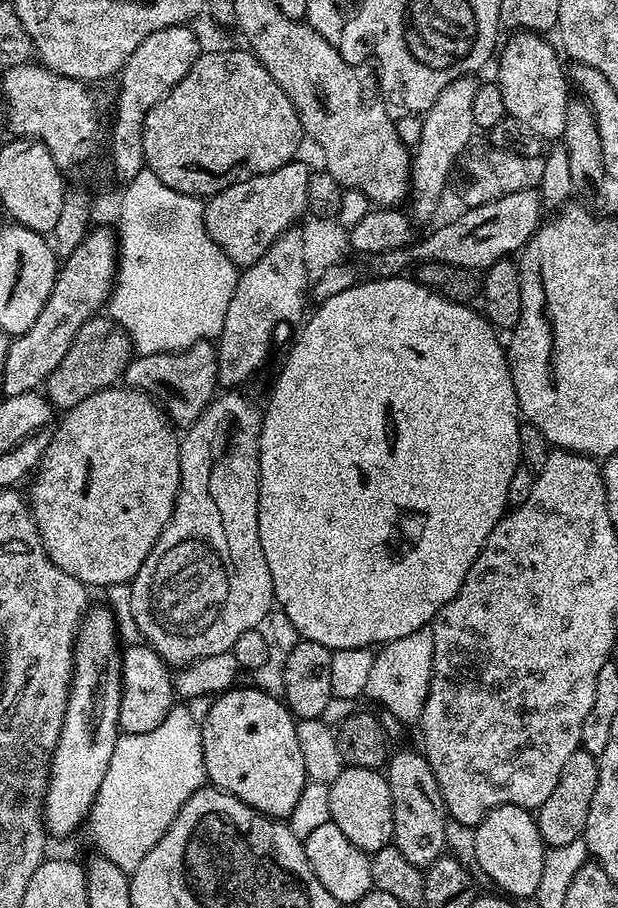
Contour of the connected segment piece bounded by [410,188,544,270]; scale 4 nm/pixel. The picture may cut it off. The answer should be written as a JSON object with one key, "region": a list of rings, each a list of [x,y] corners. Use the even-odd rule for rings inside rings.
{"region":[[[537,188],[518,190],[494,202],[468,208],[454,220],[438,227],[420,244],[411,245],[414,262],[442,261],[460,268],[486,270],[497,260],[521,251],[538,229],[542,217],[543,196]]]}

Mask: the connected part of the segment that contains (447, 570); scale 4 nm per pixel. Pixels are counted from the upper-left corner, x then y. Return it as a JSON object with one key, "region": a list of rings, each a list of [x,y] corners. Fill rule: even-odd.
{"region":[[[399,274],[383,278],[371,278],[372,280],[361,279],[346,290],[319,301],[317,308],[320,309],[313,316],[311,313],[303,321],[298,335],[291,341],[291,343],[293,342],[292,349],[289,350],[288,357],[285,358],[284,365],[281,366],[280,373],[276,376],[276,385],[273,386],[272,397],[268,400],[268,409],[265,407],[262,412],[258,538],[262,542],[262,554],[266,554],[266,566],[270,566],[272,595],[278,608],[285,612],[287,618],[297,628],[299,635],[303,639],[322,642],[322,646],[333,650],[383,646],[391,642],[391,640],[406,638],[406,634],[414,634],[414,630],[429,627],[438,614],[438,610],[442,610],[442,606],[446,606],[446,602],[450,602],[456,597],[462,582],[466,578],[466,574],[470,574],[470,566],[474,566],[474,558],[478,558],[486,538],[490,538],[494,526],[498,526],[498,522],[504,517],[505,511],[509,507],[510,478],[514,478],[516,469],[521,467],[522,464],[520,458],[520,425],[522,417],[516,391],[514,390],[514,382],[512,381],[512,371],[508,369],[508,354],[502,340],[500,344],[499,338],[496,337],[499,336],[497,329],[492,327],[492,323],[487,316],[481,314],[477,309],[476,313],[475,307],[448,300],[445,296],[438,295],[437,292],[429,292],[423,284],[415,279],[412,279],[412,281],[403,280],[404,278],[403,275]]]}

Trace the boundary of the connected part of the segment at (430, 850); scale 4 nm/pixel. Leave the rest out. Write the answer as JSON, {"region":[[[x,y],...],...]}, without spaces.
{"region":[[[423,751],[396,752],[389,755],[386,775],[390,786],[390,802],[394,814],[394,830],[392,843],[402,850],[414,866],[422,870],[429,864],[445,855],[448,844],[448,824],[450,817],[444,806],[444,795],[434,778],[434,770]]]}

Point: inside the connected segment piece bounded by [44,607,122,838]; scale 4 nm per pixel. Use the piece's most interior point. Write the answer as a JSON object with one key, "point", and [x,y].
{"point":[91,728]}

